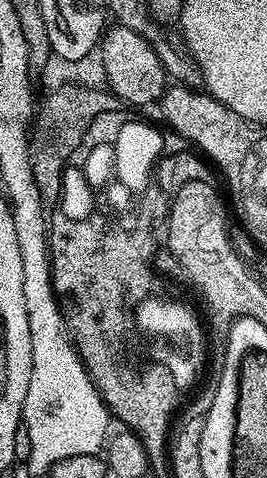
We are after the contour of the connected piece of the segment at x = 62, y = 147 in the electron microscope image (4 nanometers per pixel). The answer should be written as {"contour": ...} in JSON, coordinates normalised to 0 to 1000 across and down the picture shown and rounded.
{"contour":[[[292,172],[243,176],[191,195],[120,262],[112,343],[131,383],[146,381],[146,335],[176,335],[176,343],[221,343],[243,356],[258,326],[315,299],[341,251],[363,238],[419,228],[427,218],[427,207],[397,190],[318,182]]]}

